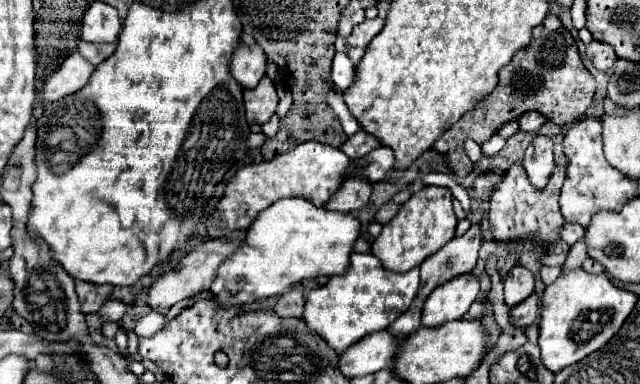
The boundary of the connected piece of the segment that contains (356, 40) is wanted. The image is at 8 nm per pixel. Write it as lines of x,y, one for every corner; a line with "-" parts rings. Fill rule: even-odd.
377,16
377,18
373,18
373,20
365,18
361,24
357,24
357,26
353,28
351,36
347,38
347,46
349,46
347,56
351,58
353,64
357,64
357,62
363,58
369,42
381,32
383,24
385,24
385,20

